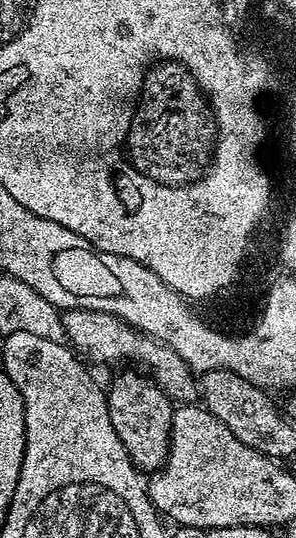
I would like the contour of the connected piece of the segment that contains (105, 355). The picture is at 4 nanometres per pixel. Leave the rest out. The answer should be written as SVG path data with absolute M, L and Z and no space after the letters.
M73 306L61 312L61 324L65 327L65 340L82 357L90 356L91 359L98 360L101 364L121 364L124 360L141 360L142 366L140 365L140 367L149 368L145 369L148 375L170 400L189 402L192 401L189 400L192 396L194 399L195 373L192 368L189 368L187 362L183 362L183 358L179 358L179 354L175 354L175 350L161 344L152 336L146 336L144 332L138 332L136 328L132 328L119 317L106 312L96 312Z

